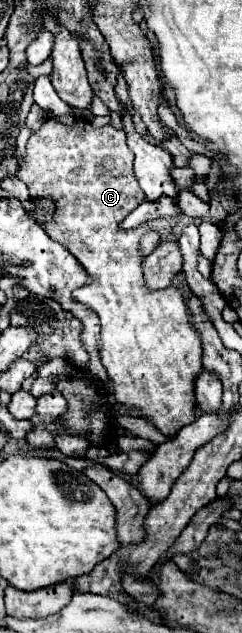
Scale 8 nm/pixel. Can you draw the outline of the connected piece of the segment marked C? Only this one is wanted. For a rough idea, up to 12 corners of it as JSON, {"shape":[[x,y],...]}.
{"shape":[[50,116],[16,176],[84,266],[114,398],[166,436],[196,416],[200,334],[150,290],[126,134]]}

